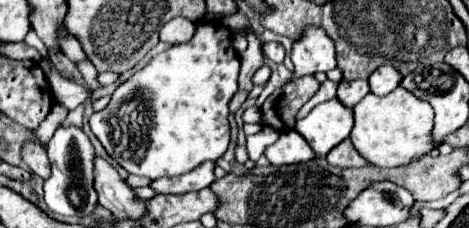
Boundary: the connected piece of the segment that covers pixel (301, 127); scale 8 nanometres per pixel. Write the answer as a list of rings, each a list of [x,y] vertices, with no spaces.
[[[337,98],[321,102],[309,116],[297,120],[295,130],[309,142],[315,154],[323,158],[331,148],[349,138],[353,130],[353,110],[347,110]]]

